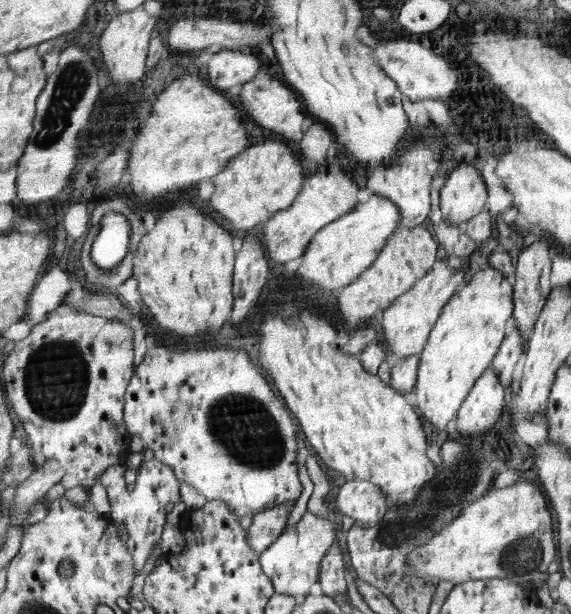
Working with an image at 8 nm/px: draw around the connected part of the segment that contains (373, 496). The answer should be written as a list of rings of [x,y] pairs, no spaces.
[[[346,481],[335,498],[337,511],[364,527],[378,525],[390,509],[385,491],[371,481]]]

